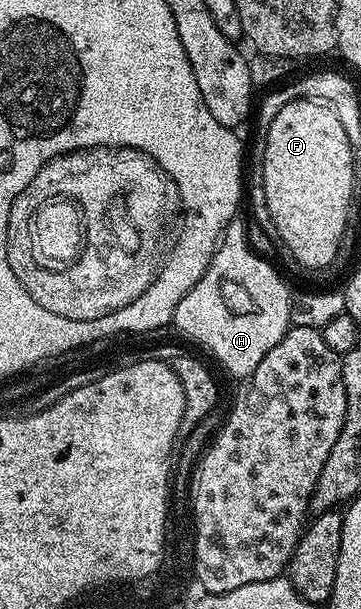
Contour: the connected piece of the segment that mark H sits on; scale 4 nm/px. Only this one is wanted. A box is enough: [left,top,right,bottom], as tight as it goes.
[172,220,291,380]

